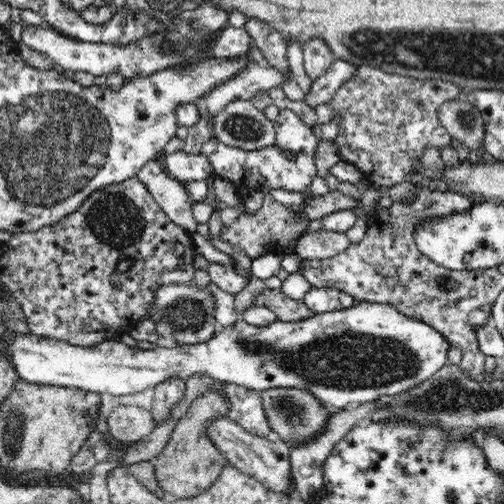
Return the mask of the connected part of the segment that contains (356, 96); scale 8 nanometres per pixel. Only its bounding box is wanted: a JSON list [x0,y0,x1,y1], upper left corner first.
[330,66,462,187]

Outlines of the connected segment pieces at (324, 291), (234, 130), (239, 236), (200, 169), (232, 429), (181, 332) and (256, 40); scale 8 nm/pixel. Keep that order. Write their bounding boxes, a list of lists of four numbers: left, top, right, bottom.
[[301,287,357,314],[213,100,275,150],[220,194,311,260],[160,150,216,183],[206,416,298,499],[146,284,220,344],[244,18,292,84]]

